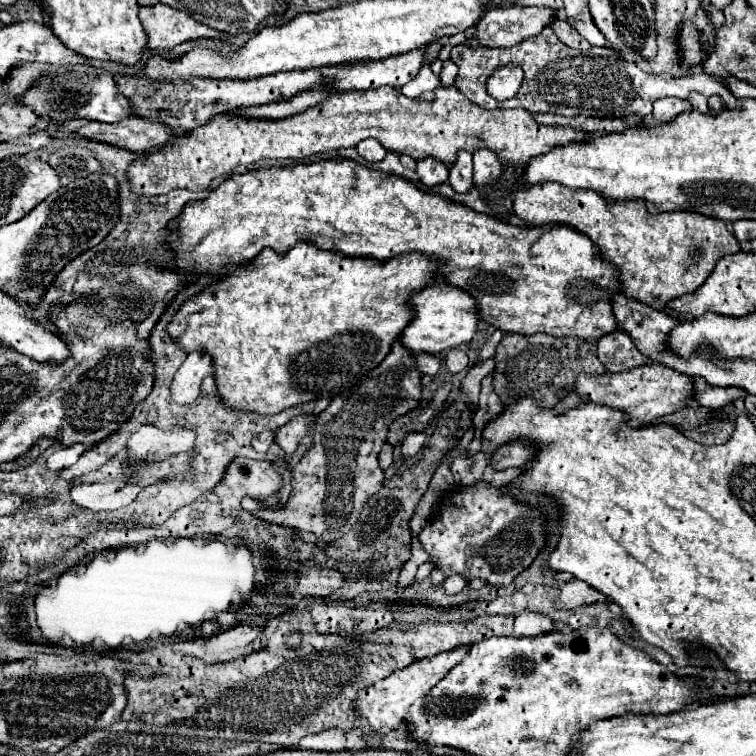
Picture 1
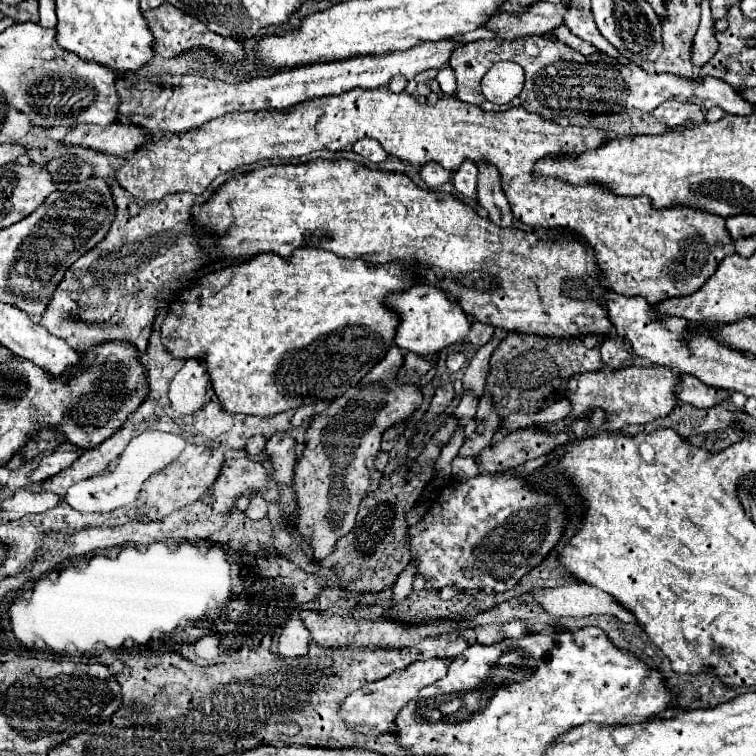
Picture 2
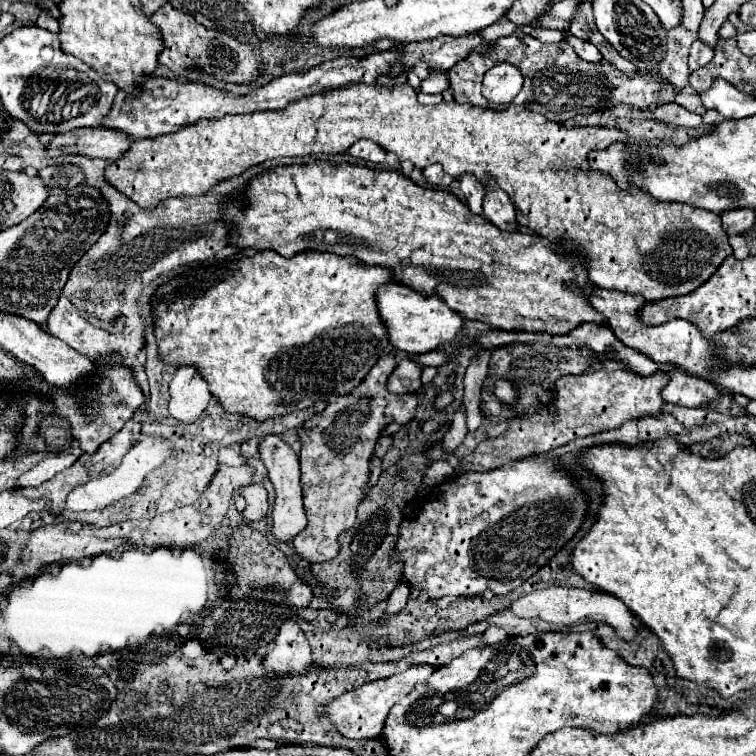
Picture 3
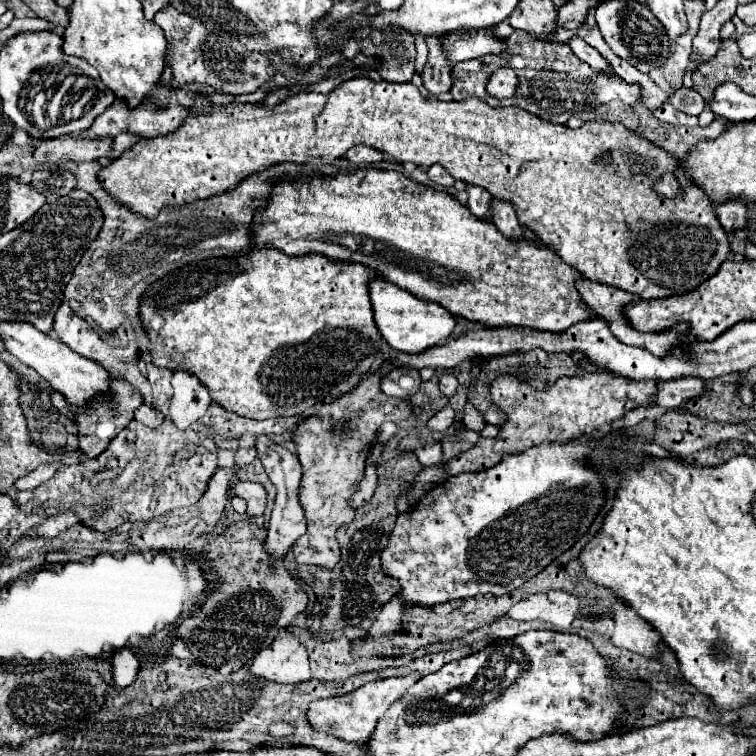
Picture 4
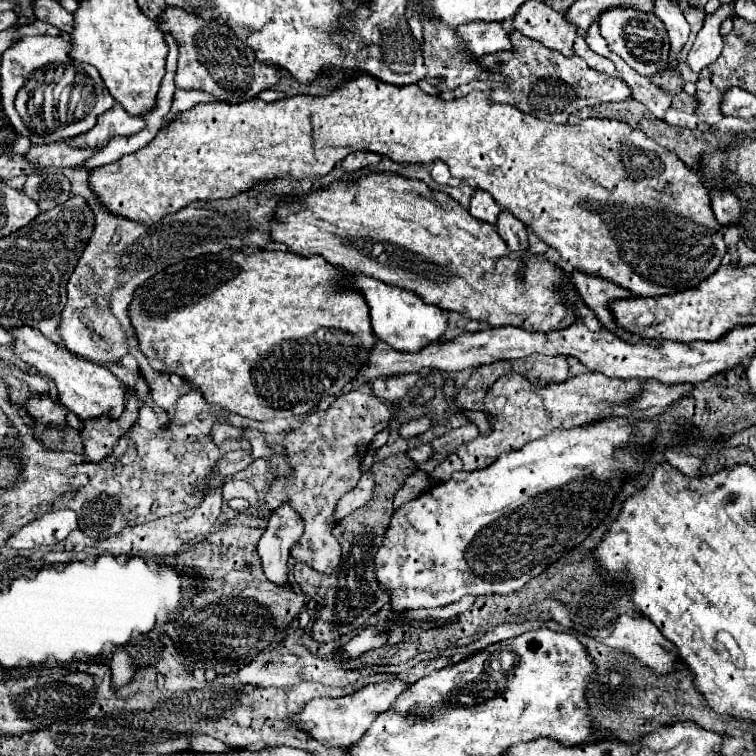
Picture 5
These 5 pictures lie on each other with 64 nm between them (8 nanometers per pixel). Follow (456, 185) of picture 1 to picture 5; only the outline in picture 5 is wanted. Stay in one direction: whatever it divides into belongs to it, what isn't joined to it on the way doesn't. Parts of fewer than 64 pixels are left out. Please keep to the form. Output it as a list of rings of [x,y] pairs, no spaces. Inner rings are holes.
[[[480,188],[474,190],[472,200],[470,200],[470,214],[472,214],[474,218],[494,224],[494,222],[496,222],[496,216],[500,214],[500,210],[502,210],[502,208],[494,202],[494,198],[492,198],[488,192],[484,192],[484,190],[480,190]]]

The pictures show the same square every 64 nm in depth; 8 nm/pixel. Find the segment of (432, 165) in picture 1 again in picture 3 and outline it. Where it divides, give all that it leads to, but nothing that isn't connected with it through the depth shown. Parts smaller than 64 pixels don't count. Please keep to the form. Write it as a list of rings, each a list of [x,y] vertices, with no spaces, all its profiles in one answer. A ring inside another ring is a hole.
[[[434,164],[434,166],[424,168],[424,170],[422,170],[422,174],[424,174],[426,182],[428,182],[428,184],[432,184],[432,186],[450,186],[450,182],[454,180],[452,176],[448,176],[448,174],[442,170],[442,166],[440,166],[440,164]]]

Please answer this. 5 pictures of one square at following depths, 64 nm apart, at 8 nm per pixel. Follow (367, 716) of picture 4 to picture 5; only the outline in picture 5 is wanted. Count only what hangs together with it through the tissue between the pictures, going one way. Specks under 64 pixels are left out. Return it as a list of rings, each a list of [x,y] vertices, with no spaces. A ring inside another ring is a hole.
[[[388,680],[382,684],[368,684],[356,690],[354,694],[342,696],[342,698],[318,698],[310,700],[300,714],[294,716],[298,728],[306,730],[312,738],[328,744],[328,746],[352,746],[356,744],[370,724],[388,710],[388,706],[408,688],[410,684],[404,680]]]

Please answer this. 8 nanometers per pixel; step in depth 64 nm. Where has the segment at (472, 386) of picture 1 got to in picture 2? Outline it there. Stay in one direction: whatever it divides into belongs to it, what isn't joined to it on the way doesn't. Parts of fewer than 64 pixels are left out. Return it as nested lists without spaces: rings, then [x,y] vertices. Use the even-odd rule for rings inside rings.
[[[464,390],[462,400],[460,400],[458,408],[454,410],[454,416],[458,416],[458,418],[460,418],[460,428],[474,420],[476,410],[478,410],[478,400],[476,400],[476,396],[474,396],[470,390]]]

